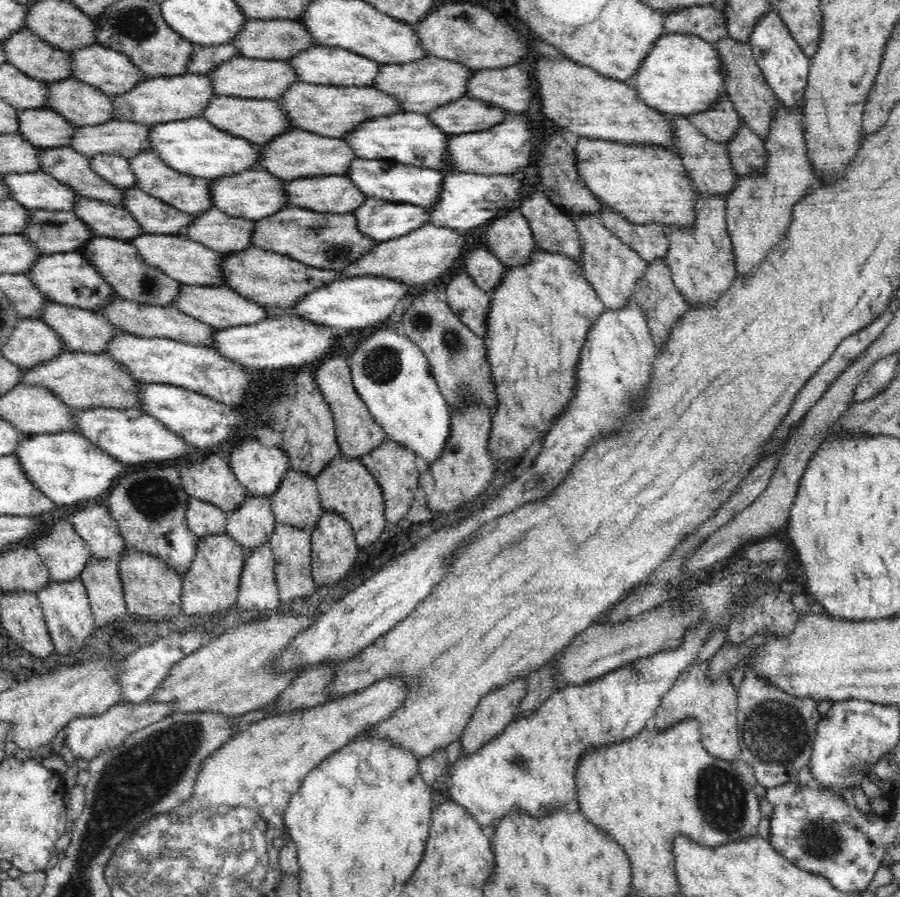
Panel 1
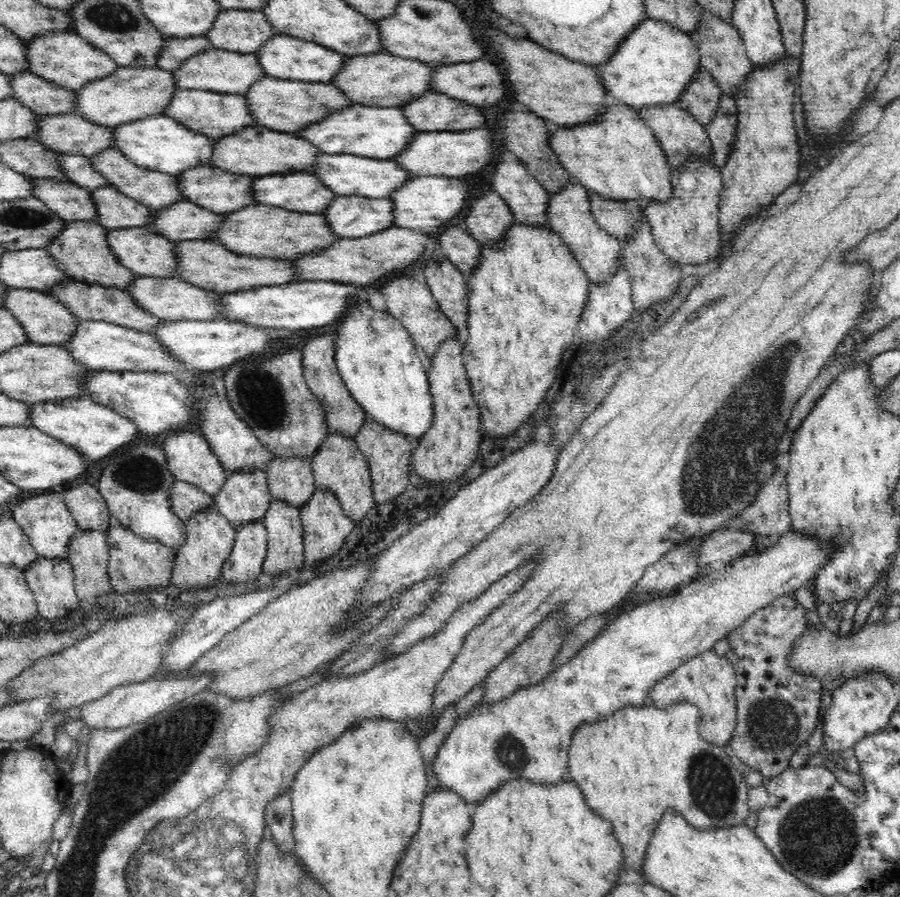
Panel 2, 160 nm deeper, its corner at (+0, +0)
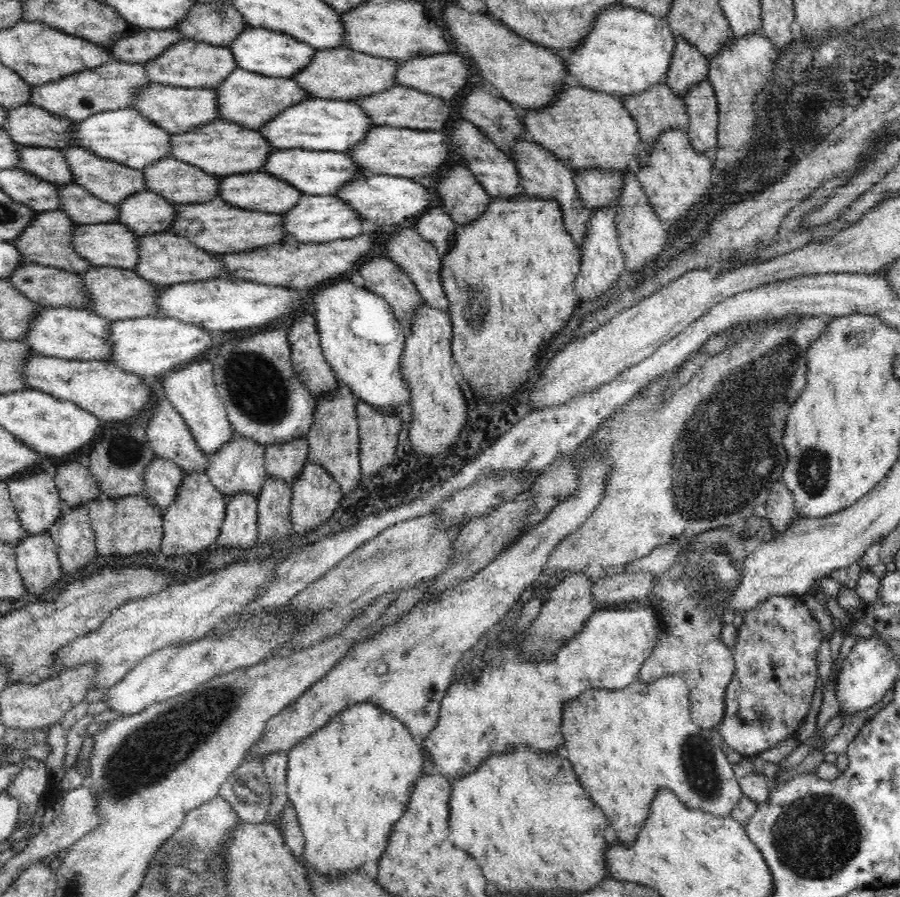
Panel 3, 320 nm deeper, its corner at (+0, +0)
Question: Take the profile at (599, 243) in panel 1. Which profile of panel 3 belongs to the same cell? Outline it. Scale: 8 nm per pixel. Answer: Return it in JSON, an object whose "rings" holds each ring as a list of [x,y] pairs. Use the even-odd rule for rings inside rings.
{"rings":[[[529,138],[528,141],[526,139],[518,139],[513,144],[513,149],[508,155],[513,160],[513,163],[516,164],[516,169],[520,173],[520,184],[524,187],[528,196],[536,199],[554,199],[556,204],[560,205],[562,219],[566,223],[566,231],[578,243],[578,248],[581,250],[581,244],[587,233],[591,210],[584,206],[583,200],[578,194],[574,171],[568,169],[549,150],[540,146],[540,143]]]}

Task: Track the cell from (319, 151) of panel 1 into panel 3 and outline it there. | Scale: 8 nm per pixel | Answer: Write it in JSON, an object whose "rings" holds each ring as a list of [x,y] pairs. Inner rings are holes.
{"rings":[[[216,119],[191,131],[171,136],[171,158],[190,164],[218,177],[258,171],[264,167],[273,146],[257,130],[240,126],[235,122]]]}

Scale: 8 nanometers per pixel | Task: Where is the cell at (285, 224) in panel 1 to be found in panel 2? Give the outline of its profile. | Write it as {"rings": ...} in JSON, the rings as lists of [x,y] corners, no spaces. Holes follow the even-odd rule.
{"rings":[[[252,204],[223,215],[221,225],[213,232],[216,243],[224,245],[236,256],[272,257],[290,260],[327,249],[340,236],[335,236],[323,213],[294,212],[265,204]]]}

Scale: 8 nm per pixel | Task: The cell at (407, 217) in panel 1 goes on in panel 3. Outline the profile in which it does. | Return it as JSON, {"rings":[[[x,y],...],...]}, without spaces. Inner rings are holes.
{"rings":[[[302,193],[296,206],[293,206],[287,213],[281,213],[281,216],[285,220],[283,233],[286,240],[292,238],[304,244],[352,239],[370,228],[364,220],[357,216],[349,204],[335,195],[316,196]]]}

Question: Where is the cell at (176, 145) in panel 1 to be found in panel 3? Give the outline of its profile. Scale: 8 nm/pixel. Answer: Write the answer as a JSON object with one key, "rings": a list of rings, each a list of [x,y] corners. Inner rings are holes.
{"rings":[[[126,107],[111,111],[102,111],[81,121],[75,121],[71,132],[74,147],[82,147],[94,155],[112,160],[124,167],[142,170],[152,162],[170,158],[171,136],[163,128],[158,128],[134,107]]]}

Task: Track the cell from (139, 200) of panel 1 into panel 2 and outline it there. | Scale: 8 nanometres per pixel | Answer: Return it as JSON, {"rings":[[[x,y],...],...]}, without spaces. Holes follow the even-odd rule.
{"rings":[[[111,186],[98,187],[89,193],[99,212],[97,223],[106,229],[146,227],[155,213],[155,210],[138,204]]]}

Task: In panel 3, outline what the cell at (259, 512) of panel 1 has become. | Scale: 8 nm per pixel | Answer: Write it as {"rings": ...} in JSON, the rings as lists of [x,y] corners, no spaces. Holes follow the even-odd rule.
{"rings":[[[242,435],[230,440],[230,444],[219,448],[208,456],[207,475],[226,500],[234,498],[240,492],[248,492],[258,498],[260,489],[267,479],[265,469],[265,447]]]}

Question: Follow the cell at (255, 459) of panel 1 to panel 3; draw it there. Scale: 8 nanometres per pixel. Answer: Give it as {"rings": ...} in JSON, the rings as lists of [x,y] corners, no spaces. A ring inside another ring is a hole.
{"rings":[[[200,357],[190,364],[182,366],[171,374],[168,374],[161,383],[166,399],[181,415],[186,425],[192,431],[192,435],[208,456],[214,451],[219,451],[226,444],[230,444],[232,438],[237,437],[237,432],[228,421],[227,411],[223,401],[219,398],[218,390],[213,378],[213,365],[208,360]]]}

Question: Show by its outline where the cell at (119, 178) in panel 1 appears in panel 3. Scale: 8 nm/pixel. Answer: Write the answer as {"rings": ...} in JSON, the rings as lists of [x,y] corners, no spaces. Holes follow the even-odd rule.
{"rings":[[[20,145],[17,153],[18,157],[20,157],[18,169],[26,170],[34,176],[38,176],[48,182],[58,185],[74,183],[71,168],[68,167],[68,161],[64,159],[64,155],[62,155],[60,149]]]}

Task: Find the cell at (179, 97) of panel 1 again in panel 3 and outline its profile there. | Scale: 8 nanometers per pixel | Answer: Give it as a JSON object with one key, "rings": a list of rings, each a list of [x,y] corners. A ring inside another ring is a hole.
{"rings":[[[114,59],[98,68],[75,72],[74,75],[63,76],[52,83],[31,85],[30,100],[33,105],[54,116],[81,121],[102,111],[133,107],[135,94],[151,84],[143,63],[128,63]]]}

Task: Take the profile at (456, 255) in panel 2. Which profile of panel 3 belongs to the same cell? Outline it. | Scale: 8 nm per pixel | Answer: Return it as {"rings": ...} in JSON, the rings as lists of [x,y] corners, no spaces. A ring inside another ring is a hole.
{"rings":[[[440,204],[428,207],[415,222],[419,235],[432,243],[441,255],[445,255],[453,245],[456,227],[456,222]]]}

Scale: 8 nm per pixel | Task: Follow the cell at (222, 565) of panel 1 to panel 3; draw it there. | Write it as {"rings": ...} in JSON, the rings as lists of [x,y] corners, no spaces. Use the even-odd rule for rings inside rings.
{"rings":[[[196,471],[193,473],[184,473],[184,478],[177,488],[176,500],[170,508],[163,511],[163,535],[161,540],[161,552],[168,557],[198,555],[206,549],[209,549],[217,542],[218,535],[224,520],[227,500],[224,494],[221,494],[216,486],[212,484],[210,477],[204,471]]]}

